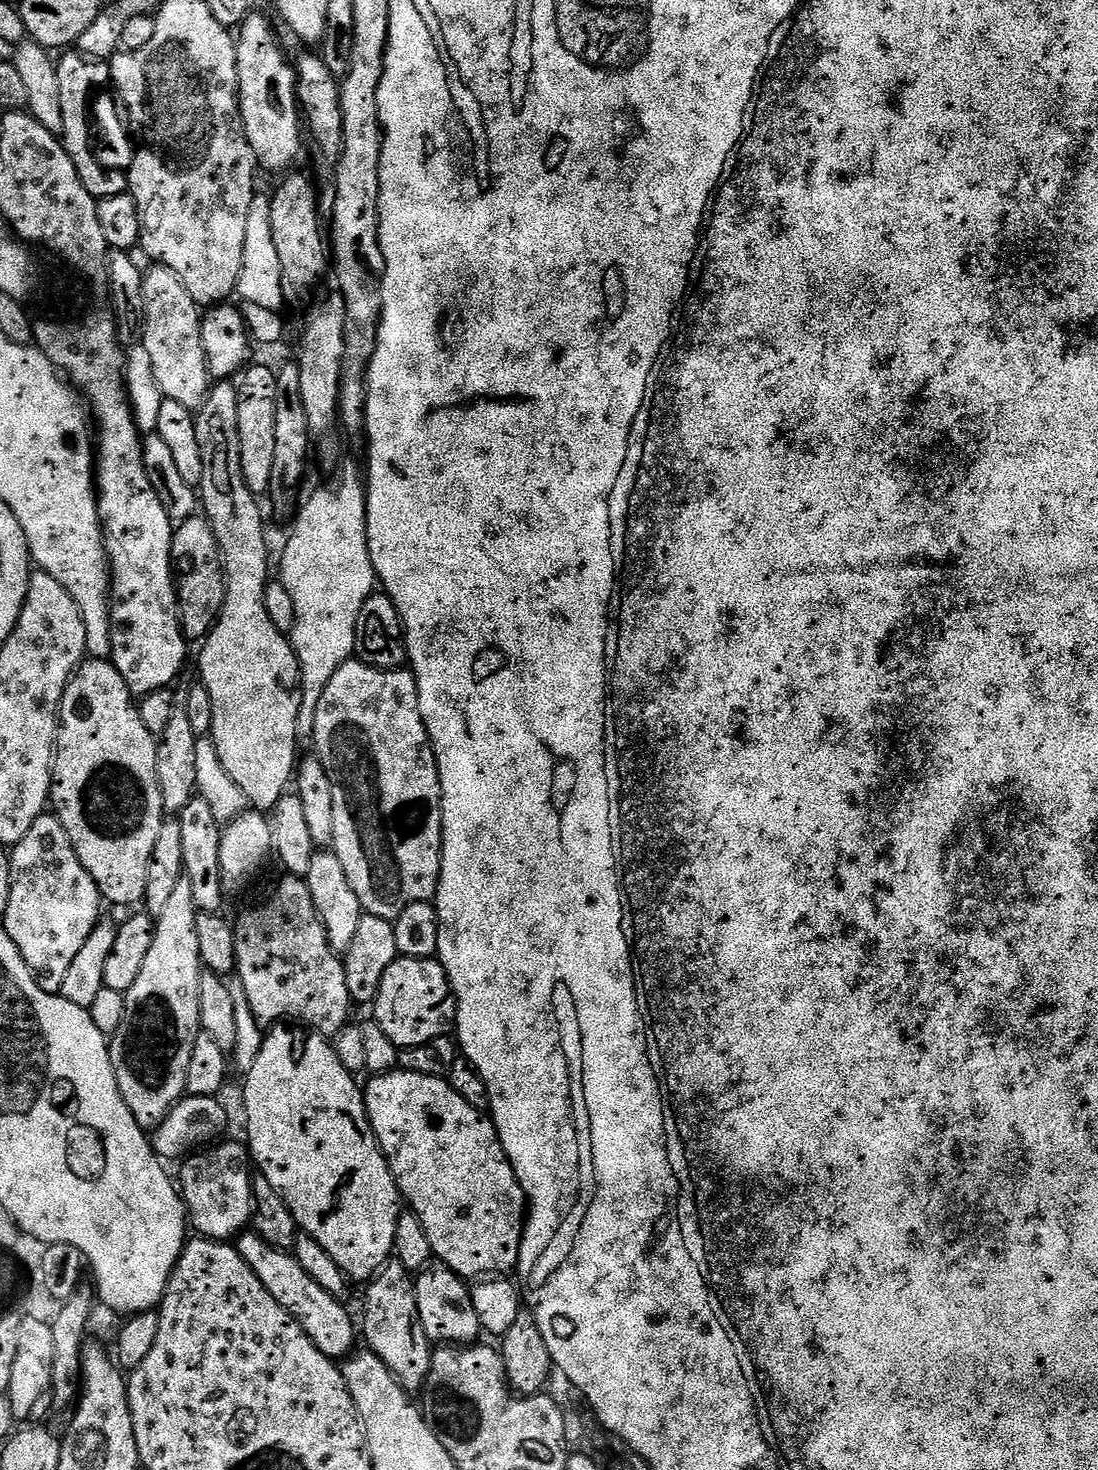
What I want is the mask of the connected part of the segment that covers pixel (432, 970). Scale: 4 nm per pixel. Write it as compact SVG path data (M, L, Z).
M400 956L390 966L390 970L382 974L382 986L374 1001L375 1008L375 1024L386 1030L386 1038L390 1038L390 1042L394 1042L397 1049L422 1046L434 1038L449 1035L456 1022L456 997L452 995L452 984L448 981L446 970L436 958Z

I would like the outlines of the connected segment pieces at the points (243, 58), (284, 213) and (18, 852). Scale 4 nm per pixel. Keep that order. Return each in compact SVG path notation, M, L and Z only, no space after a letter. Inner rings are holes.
M260 10L253 11L239 25L236 61L240 87L240 117L244 123L246 138L256 155L257 165L263 171L265 168L268 172L283 173L291 169L295 165L292 163L300 156L302 113L300 103L296 101L296 70L290 56L288 60L284 53L271 22Z
M289 171L283 177L285 180L277 186L276 193L270 196L270 230L274 233L278 262L282 262L282 286L289 301L306 295L315 286L324 268L326 272L326 232L320 229L322 213L318 203L318 188L312 185L310 177L296 171Z
M45 814L30 826L26 838L11 849L12 889L10 902L2 914L2 927L10 934L14 946L22 954L26 966L36 977L38 986L47 992L59 993L62 982L66 982L66 974L70 971L70 962L78 955L78 950L90 938L90 930L102 919L100 904L102 897L94 878L82 866L62 822L55 815Z

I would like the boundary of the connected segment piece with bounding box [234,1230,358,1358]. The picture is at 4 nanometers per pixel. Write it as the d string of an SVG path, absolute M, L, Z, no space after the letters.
M248 1230L235 1241L234 1247L240 1251L242 1258L262 1278L262 1286L274 1294L274 1302L278 1302L306 1330L306 1334L322 1350L322 1354L333 1358L344 1358L353 1351L352 1343L358 1340L358 1324L352 1321L352 1316L343 1308L341 1301L322 1290L306 1270L296 1260L291 1251L273 1248L259 1236L256 1231Z

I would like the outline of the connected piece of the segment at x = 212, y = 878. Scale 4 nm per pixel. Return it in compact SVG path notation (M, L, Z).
M199 794L179 812L182 826L182 862L184 876L190 878L190 894L194 894L194 906L197 912L220 912L223 909L226 889L222 878L222 838L224 833L218 818L214 818L206 798Z

